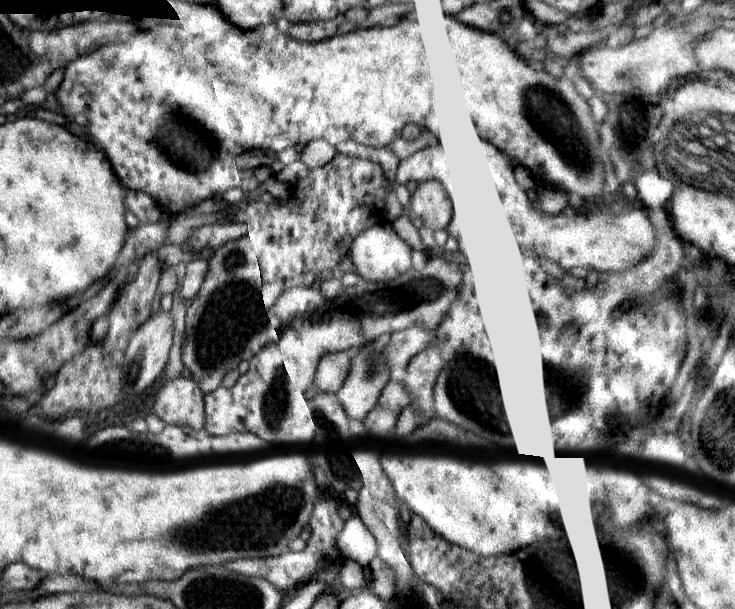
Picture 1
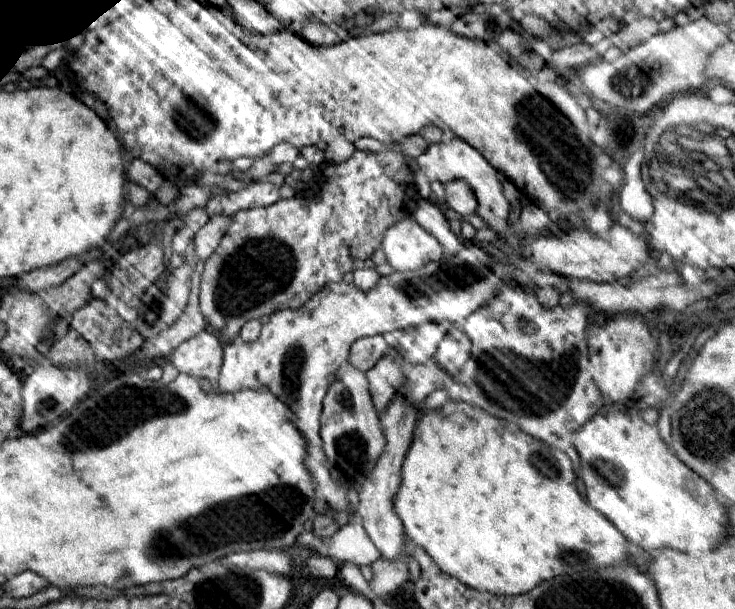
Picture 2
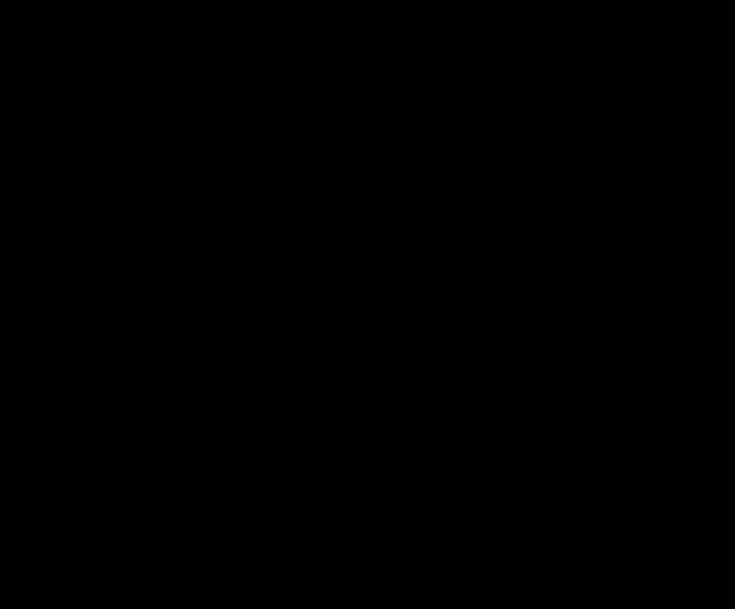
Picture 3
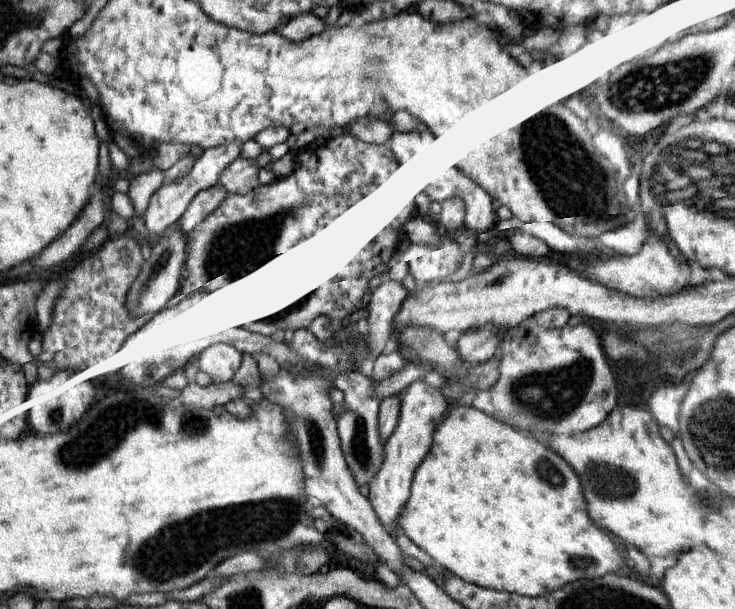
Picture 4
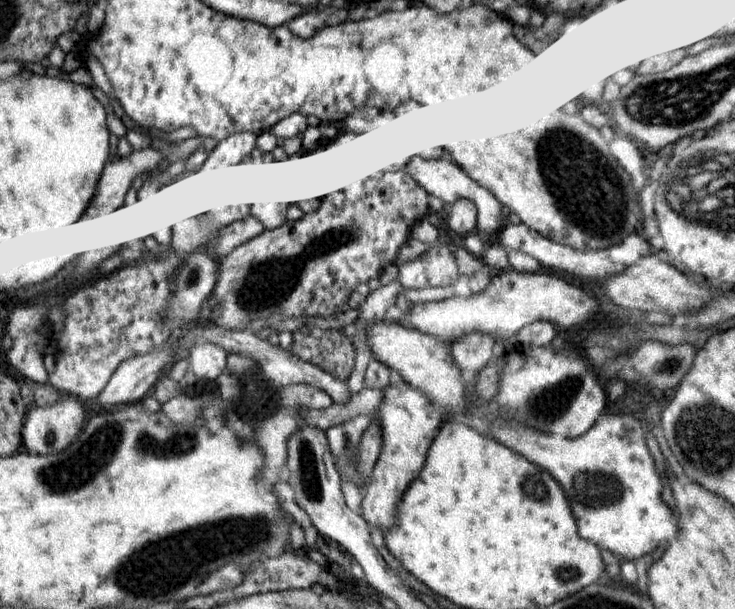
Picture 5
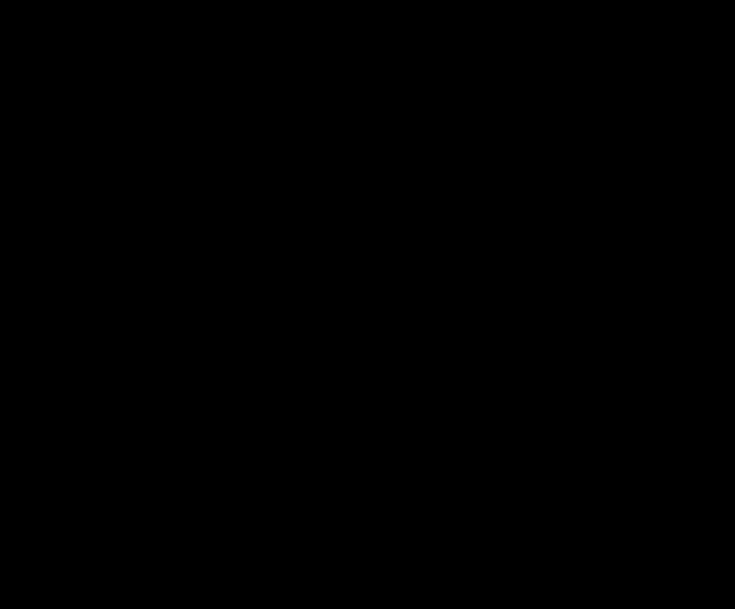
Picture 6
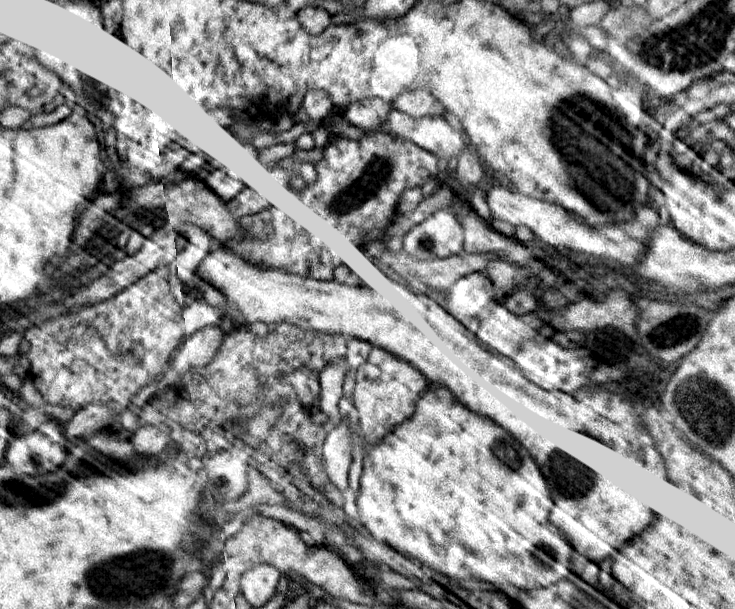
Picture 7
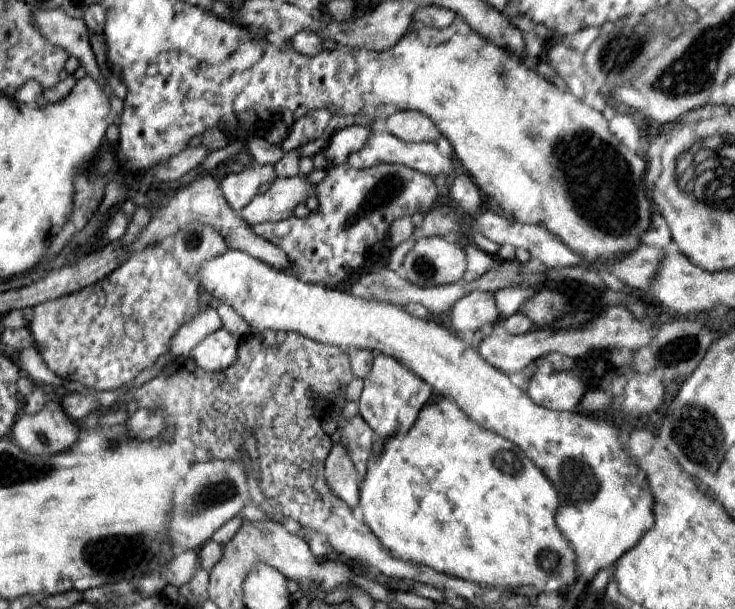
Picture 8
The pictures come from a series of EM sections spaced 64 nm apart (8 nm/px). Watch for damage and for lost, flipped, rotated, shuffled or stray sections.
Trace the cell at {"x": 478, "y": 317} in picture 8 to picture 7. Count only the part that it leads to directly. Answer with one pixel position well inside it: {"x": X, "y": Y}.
{"x": 473, "y": 296}

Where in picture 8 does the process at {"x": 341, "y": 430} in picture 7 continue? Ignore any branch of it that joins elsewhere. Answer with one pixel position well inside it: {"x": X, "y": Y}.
{"x": 344, "y": 483}

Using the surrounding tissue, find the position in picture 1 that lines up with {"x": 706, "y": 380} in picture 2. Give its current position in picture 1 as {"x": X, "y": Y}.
{"x": 729, "y": 380}

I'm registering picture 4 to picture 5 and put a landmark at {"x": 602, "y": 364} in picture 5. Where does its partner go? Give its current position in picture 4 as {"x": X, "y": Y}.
{"x": 612, "y": 356}

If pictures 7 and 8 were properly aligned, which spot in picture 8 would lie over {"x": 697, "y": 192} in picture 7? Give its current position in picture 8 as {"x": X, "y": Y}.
{"x": 695, "y": 213}

